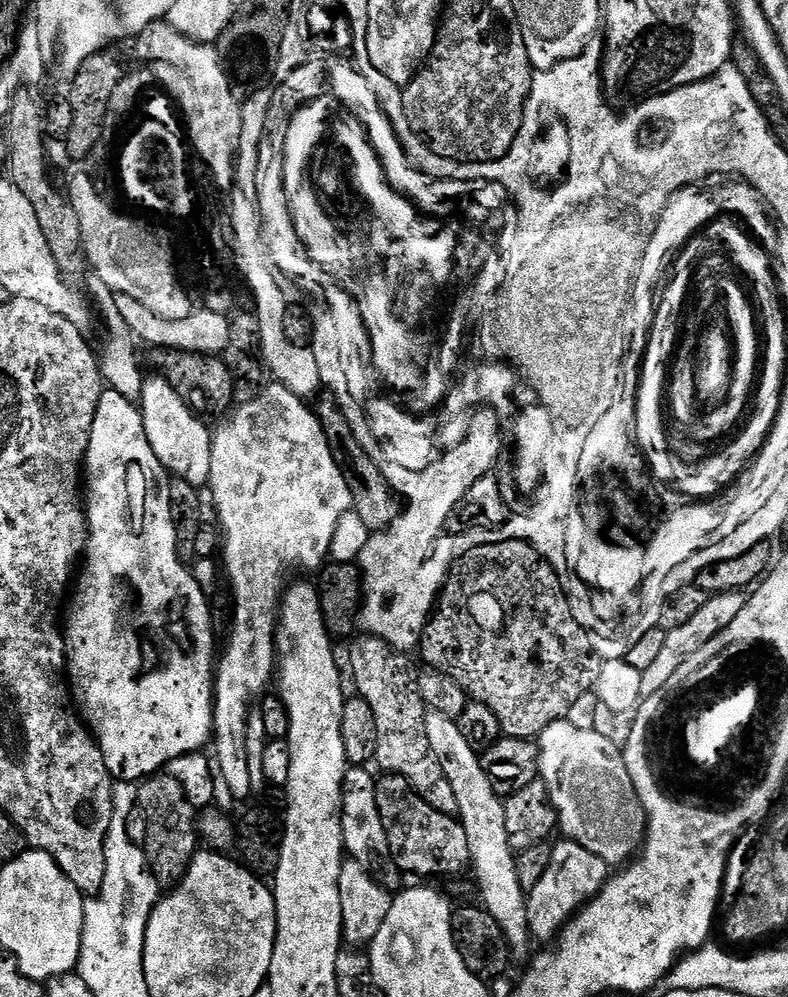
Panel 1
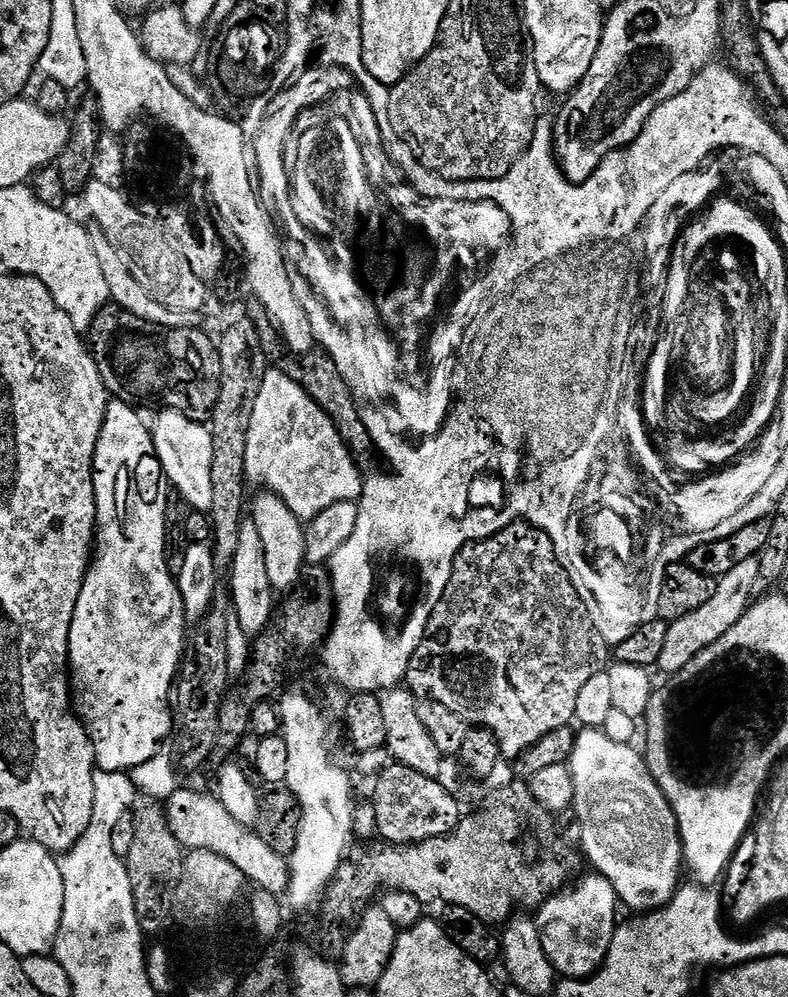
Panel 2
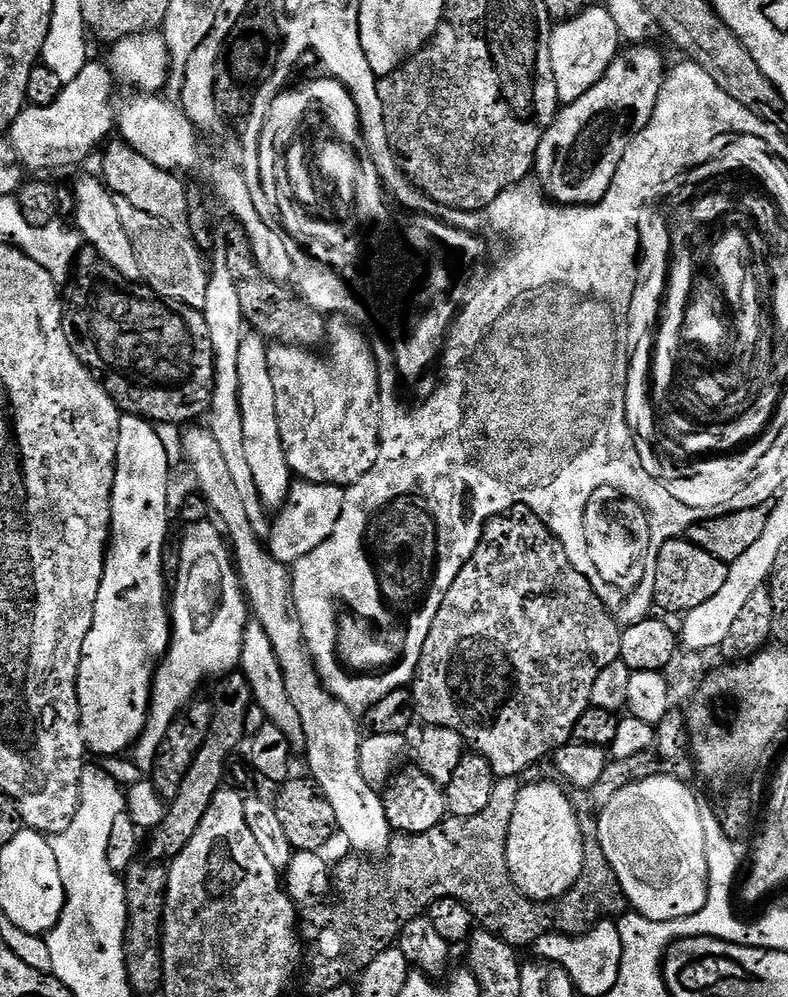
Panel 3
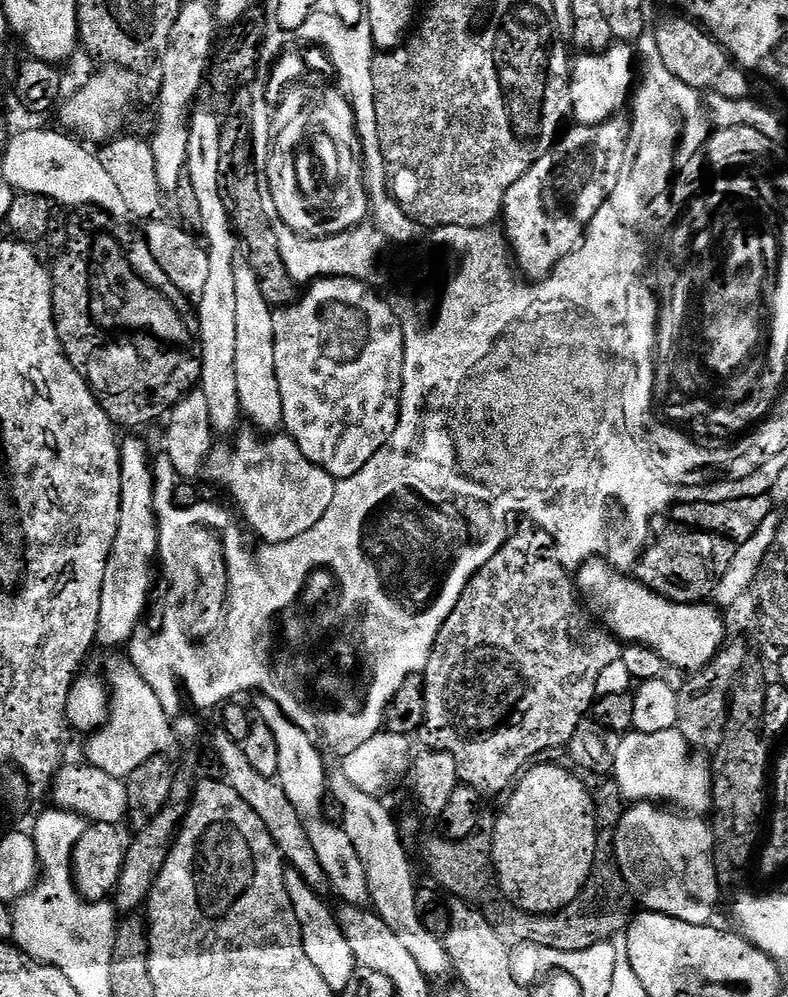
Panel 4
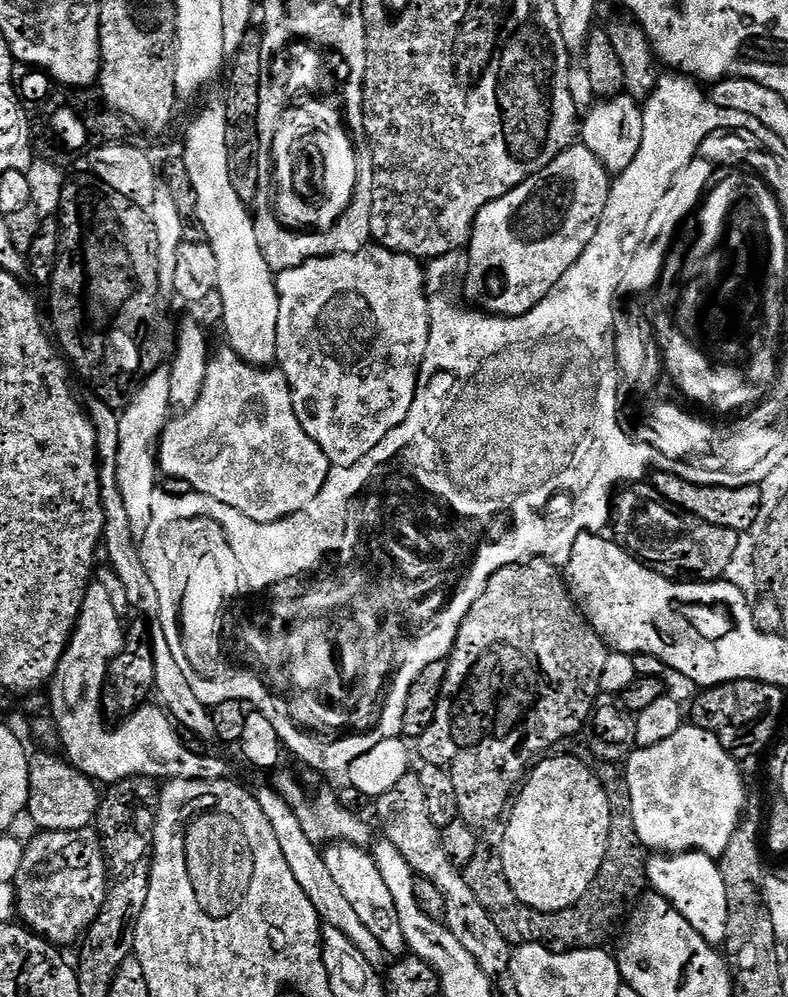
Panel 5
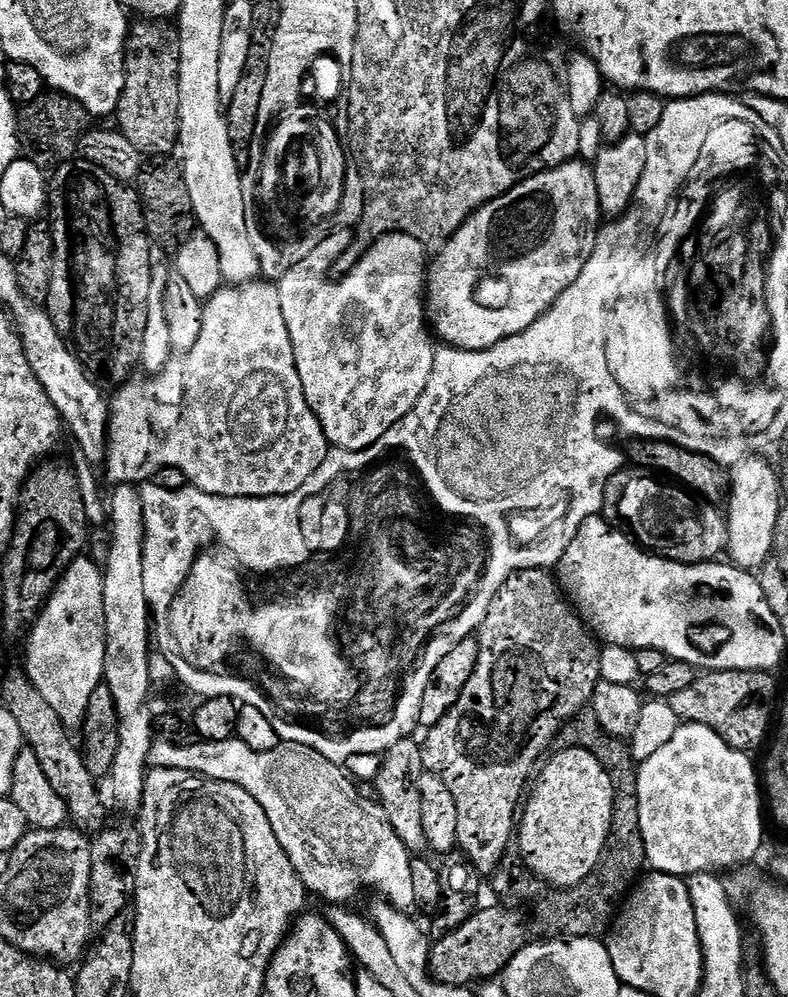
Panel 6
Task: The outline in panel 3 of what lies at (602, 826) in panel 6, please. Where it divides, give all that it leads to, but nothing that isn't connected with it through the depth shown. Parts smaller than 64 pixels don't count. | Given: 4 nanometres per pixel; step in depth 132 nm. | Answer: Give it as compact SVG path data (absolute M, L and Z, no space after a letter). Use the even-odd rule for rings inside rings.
M542 780L521 787L507 827L506 856L511 880L531 900L556 900L573 888L585 861L584 836L579 813L560 785Z

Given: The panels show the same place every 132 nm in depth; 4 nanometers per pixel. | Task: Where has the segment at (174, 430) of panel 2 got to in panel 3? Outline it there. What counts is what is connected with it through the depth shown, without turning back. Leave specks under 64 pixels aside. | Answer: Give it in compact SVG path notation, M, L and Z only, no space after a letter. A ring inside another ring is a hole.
M192 426L185 432L188 433L184 436L184 456L192 463L192 472L200 483L199 491L208 501L209 509L215 515L216 512L220 515L219 523L226 529L234 567L239 572L251 613L257 623L264 627L266 634L270 634L274 654L286 678L286 694L290 694L290 702L294 702L294 710L298 710L298 718L302 718L308 768L312 771L311 779L330 802L330 806L334 806L339 835L348 839L348 844L352 847L349 849L353 853L363 854L368 858L376 858L379 852L380 855L387 853L394 830L386 818L381 793L366 784L362 771L359 770L362 733L360 734L361 725L358 723L357 713L337 700L324 687L320 674L316 671L316 661L312 659L312 653L308 651L308 644L302 634L302 622L298 618L294 602L289 565L274 559L262 543L261 537L250 526L250 518L246 518L242 498L234 486L234 478L230 475L230 466L226 466L222 449L218 442L214 442L212 433L204 426Z

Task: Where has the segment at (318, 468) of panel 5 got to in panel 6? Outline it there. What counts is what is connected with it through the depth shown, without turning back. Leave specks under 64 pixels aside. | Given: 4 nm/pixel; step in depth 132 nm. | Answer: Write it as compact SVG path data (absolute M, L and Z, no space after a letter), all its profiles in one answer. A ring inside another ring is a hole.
M253 282L244 287L222 286L206 301L203 310L202 334L198 334L193 349L173 355L162 371L155 373L151 378L144 378L148 380L140 381L136 378L115 389L116 397L113 395L110 400L106 459L102 465L103 471L108 471L109 485L140 486L153 479L154 469L177 468L182 470L185 481L191 487L202 490L206 494L230 498L294 494L294 490L303 488L306 478L313 476L318 466L322 466L330 451L330 445L314 410L310 410L306 402L306 394L302 390L302 378L298 378L298 366L294 362L294 346L290 342L290 330L286 330L286 318L282 318L282 298L279 287L272 282Z

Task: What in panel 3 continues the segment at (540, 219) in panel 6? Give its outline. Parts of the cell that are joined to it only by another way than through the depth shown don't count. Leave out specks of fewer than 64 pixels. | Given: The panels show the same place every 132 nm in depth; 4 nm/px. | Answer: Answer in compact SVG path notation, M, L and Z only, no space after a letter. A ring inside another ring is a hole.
M640 42L635 46L628 46L621 50L614 58L614 62L610 62L610 66L606 70L606 74L602 74L602 78L598 78L598 82L594 82L594 86L590 86L590 90L586 90L586 94L582 94L582 98L578 98L572 104L566 104L556 113L556 121L546 130L546 134L542 138L542 142L536 151L536 162L534 165L534 176L540 179L539 187L543 189L549 200L563 204L565 206L579 206L582 204L596 204L610 190L610 186L614 182L614 174L618 170L618 166L622 162L622 158L626 154L626 150L630 146L630 142L634 142L634 138L638 134L642 134L642 130L646 130L646 126L650 122L650 118L654 114L654 106L658 106L658 94L664 85L664 77L666 75L666 63L664 64L664 56L656 48L651 48L651 43Z

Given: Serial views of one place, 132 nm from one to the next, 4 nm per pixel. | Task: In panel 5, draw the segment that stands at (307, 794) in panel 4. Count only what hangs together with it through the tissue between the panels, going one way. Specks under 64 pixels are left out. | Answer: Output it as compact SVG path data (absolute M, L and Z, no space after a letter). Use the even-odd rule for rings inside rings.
M347 842L329 843L323 849L323 854L326 867L330 870L332 877L337 880L343 896L348 899L354 911L362 918L364 925L370 929L370 934L374 934L374 938L382 942L385 953L392 958L405 955L406 945L402 926L394 910L394 898L391 897L386 882L382 882L382 872L378 870L375 855L359 844Z

